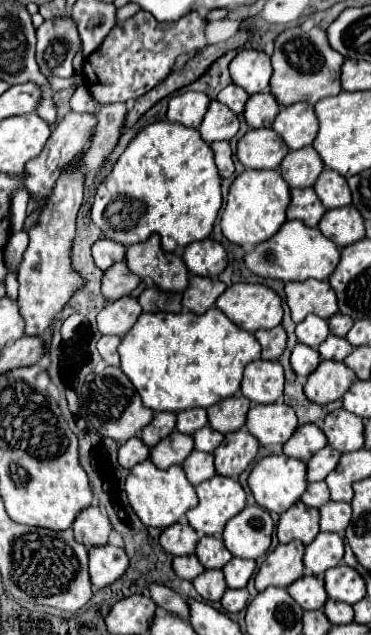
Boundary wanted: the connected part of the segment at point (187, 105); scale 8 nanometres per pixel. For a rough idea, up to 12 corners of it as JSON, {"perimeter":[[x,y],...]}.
{"perimeter":[[196,91],[174,95],[168,121],[198,129],[210,99]]}

